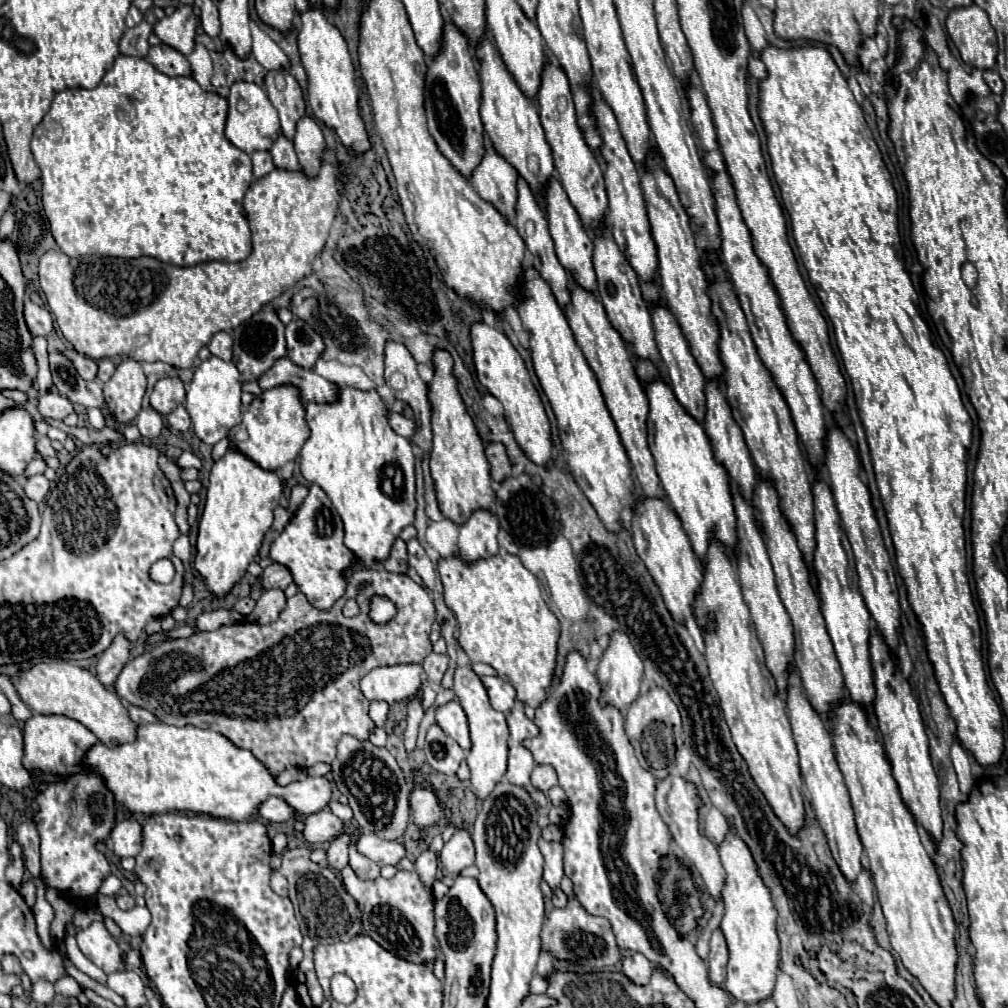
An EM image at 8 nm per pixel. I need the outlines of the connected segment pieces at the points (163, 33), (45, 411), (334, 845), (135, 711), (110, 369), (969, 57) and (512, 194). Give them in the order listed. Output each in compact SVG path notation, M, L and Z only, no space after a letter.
M178 6L170 16L164 16L154 26L154 34L168 46L176 48L184 56L194 50L196 38L196 16L192 6Z
M50 390L46 394L42 394L38 398L38 412L44 416L44 418L56 418L56 420L64 420L70 412L72 412L72 402L58 394L56 390Z
M348 830L338 834L328 844L328 866L334 870L342 870L348 864L348 848L352 844L352 836Z
M126 704L126 710L130 714L130 720L134 724L148 724L148 722L154 722L156 716L144 708L138 708L138 706L132 706L132 704Z
M104 358L98 362L98 382L108 382L110 376L114 374L114 362L110 358Z
M972 4L950 10L946 30L966 64L980 70L996 66L998 42L994 28L988 22L988 14L982 8Z
M484 132L484 156L470 176L474 190L504 216L514 214L516 206L516 170L494 150L494 142Z

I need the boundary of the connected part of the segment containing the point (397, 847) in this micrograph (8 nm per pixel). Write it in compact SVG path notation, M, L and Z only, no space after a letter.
M362 834L358 838L358 852L374 860L378 866L386 866L386 864L396 866L406 856L404 844L380 840L376 834Z

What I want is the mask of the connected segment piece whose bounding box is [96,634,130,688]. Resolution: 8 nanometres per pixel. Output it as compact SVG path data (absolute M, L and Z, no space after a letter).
M118 634L114 638L112 646L98 658L96 674L98 674L98 680L104 684L104 688L112 688L114 686L118 674L122 672L124 664L130 658L128 648L130 648L130 642L122 634Z

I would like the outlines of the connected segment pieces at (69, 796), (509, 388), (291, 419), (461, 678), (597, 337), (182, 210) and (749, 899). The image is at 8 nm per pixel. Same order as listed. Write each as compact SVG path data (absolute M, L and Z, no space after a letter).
M34 714L30 720L24 724L24 766L28 770L42 770L50 774L58 774L66 778L66 784L46 784L46 790L38 794L36 802L40 804L40 812L36 814L34 822L40 834L40 852L42 852L42 876L50 886L54 886L60 894L66 898L78 902L84 900L86 896L98 892L102 880L110 874L108 860L104 854L96 850L96 842L104 842L110 834L110 828L114 826L114 796L112 792L104 786L102 778L88 772L82 766L82 758L86 750L96 744L98 738L78 720L72 720L68 716L44 716L44 714Z
M484 322L472 324L470 340L474 350L474 368L480 384L502 402L508 416L508 424L516 436L516 442L526 452L526 456L536 464L546 464L552 458L550 422L546 418L540 394L530 380L522 356L518 354L518 350L512 346L512 342L506 338L506 334L500 328L488 326Z
M284 384L270 390L264 390L258 398L252 400L248 410L242 416L242 422L236 424L230 432L230 442L256 464L266 470L278 470L286 462L296 460L306 438L310 438L310 428L306 426L306 406L302 392L296 386Z
M472 664L466 666L458 666L456 674L454 674L454 692L468 716L468 724L470 724L470 736L472 736L472 748L468 752L468 766L472 772L472 788L478 800L484 800L490 790L494 790L494 786L500 782L500 778L506 774L506 756L508 756L508 726L504 720L502 712L496 712L490 706L490 698L486 694L486 688L482 686L480 676L472 670Z
M572 276L568 278L568 282L570 282L570 286L568 286L570 302L564 306L566 320L572 328L576 344L584 352L584 358L588 360L590 368L594 370L594 374L598 378L606 406L610 410L610 416L618 428L618 434L622 438L622 444L626 448L630 464L634 468L636 482L638 482L644 496L664 496L658 474L654 470L654 458L652 458L652 454L648 450L648 442L646 442L648 398L646 398L646 392L644 392L640 380L636 378L632 356L630 356L624 340L622 340L622 336L618 334L618 330L614 330L612 322L606 318L606 308L602 306L598 294L578 286Z
M118 56L114 60L114 66L106 72L102 82L92 88L68 88L54 96L52 106L44 120L36 126L32 136L32 154L36 164L42 170L42 206L44 214L50 222L50 232L54 234L54 240L58 248L70 256L86 256L86 254L98 254L98 256L114 256L114 258L140 258L140 256L152 256L162 262L174 264L174 266L194 266L208 260L224 260L224 262L240 262L252 252L252 240L250 240L250 228L248 220L244 216L242 198L248 190L248 186L254 180L252 174L252 162L250 156L236 148L226 136L224 136L224 122L226 122L226 98L206 92L198 86L198 82L190 76L176 76L170 78L162 72L158 72L148 60L144 58L132 58L132 56Z
M734 828L728 830L726 842L718 846L722 866L726 870L726 886L722 890L724 898L724 918L722 932L728 942L730 960L728 960L728 978L726 990L746 1004L758 1002L772 994L776 984L776 970L780 964L780 942L776 934L776 908L770 898L770 890L758 874L758 866L750 854L750 848Z

